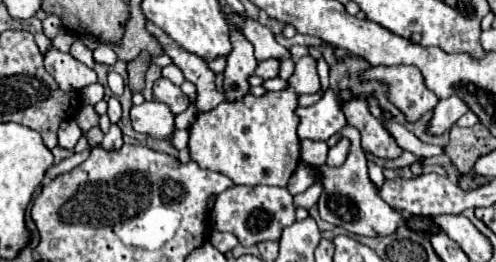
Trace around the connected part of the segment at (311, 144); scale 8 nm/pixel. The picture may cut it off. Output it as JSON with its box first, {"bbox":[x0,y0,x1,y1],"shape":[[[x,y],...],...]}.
{"bbox":[300,139,328,165],"shape":[[[310,139],[300,141],[302,161],[308,161],[312,165],[324,165],[326,163],[326,151],[328,151],[328,145],[324,141],[310,141]]]}

